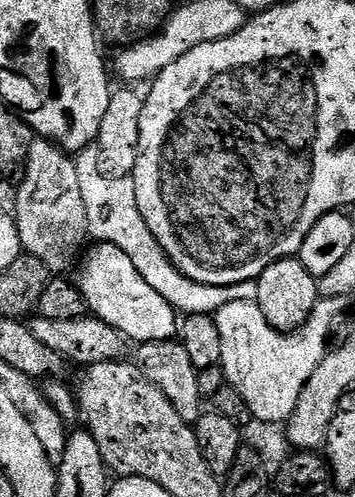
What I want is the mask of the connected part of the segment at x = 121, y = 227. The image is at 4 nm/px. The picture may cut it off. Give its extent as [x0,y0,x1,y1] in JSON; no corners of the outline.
[77,153,258,316]

